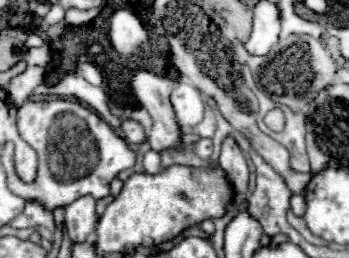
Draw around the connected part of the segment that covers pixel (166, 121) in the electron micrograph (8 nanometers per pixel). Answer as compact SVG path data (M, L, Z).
M138 70L132 76L132 90L138 102L154 118L154 126L148 132L150 148L160 152L164 148L176 148L180 142L180 128L170 104L170 94L174 90L174 80L158 76L146 70Z

